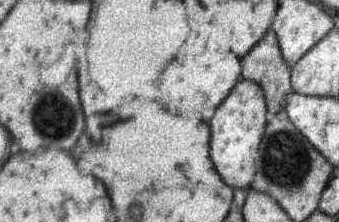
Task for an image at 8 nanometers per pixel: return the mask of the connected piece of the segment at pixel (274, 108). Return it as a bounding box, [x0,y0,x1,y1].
[240,28,292,116]

